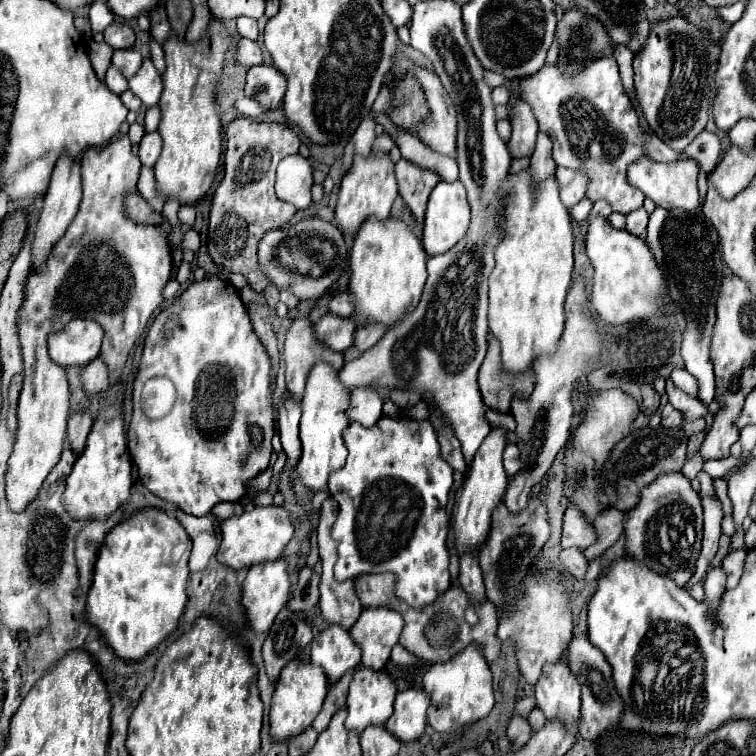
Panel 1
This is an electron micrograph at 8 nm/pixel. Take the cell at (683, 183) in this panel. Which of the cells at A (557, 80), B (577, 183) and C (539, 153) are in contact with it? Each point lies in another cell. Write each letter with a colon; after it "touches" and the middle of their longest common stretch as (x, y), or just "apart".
A: touches (629, 181)
B: apart
C: apart

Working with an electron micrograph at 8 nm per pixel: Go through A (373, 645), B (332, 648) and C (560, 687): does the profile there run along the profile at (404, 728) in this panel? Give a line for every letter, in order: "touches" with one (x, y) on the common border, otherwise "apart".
A: apart
B: apart
C: apart

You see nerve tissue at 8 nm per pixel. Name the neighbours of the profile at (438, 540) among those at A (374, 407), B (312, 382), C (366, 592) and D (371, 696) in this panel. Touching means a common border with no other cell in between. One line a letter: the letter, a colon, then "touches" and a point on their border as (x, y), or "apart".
A: touches (364, 426)
B: touches (345, 459)
C: touches (382, 573)
D: apart

